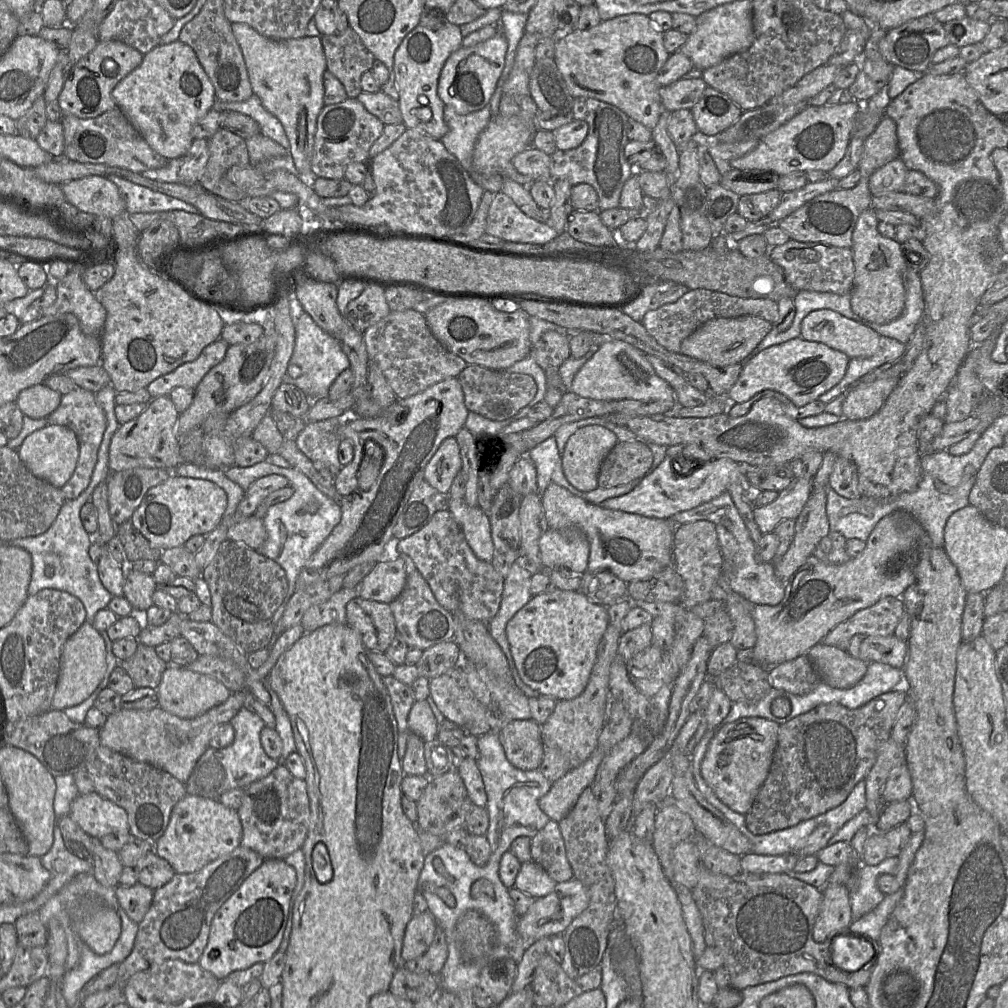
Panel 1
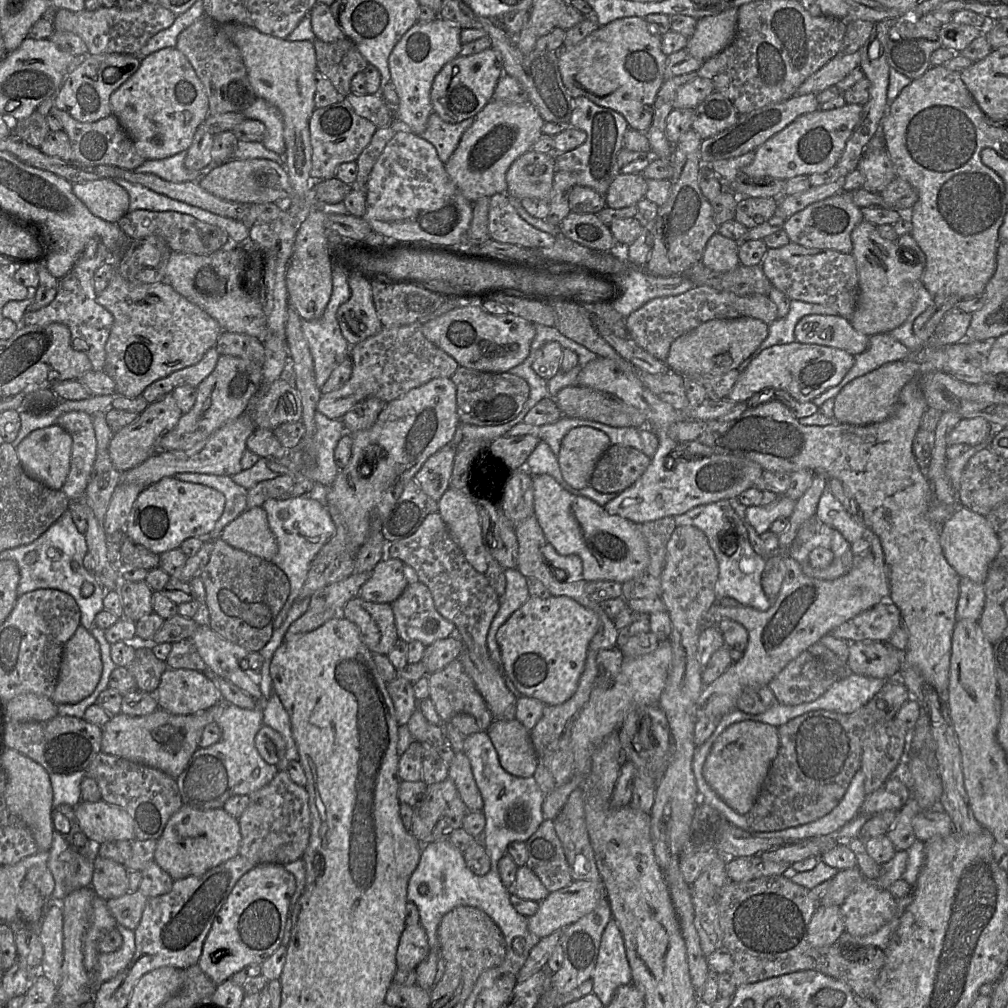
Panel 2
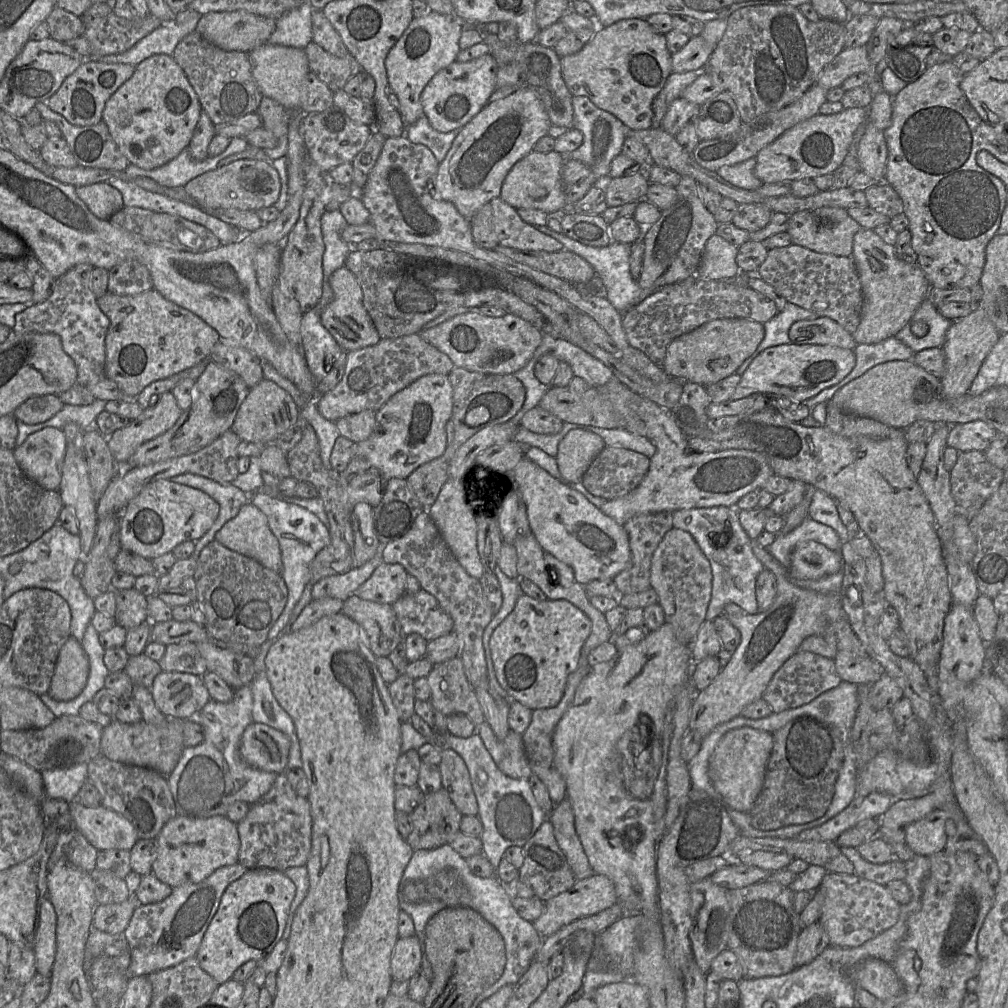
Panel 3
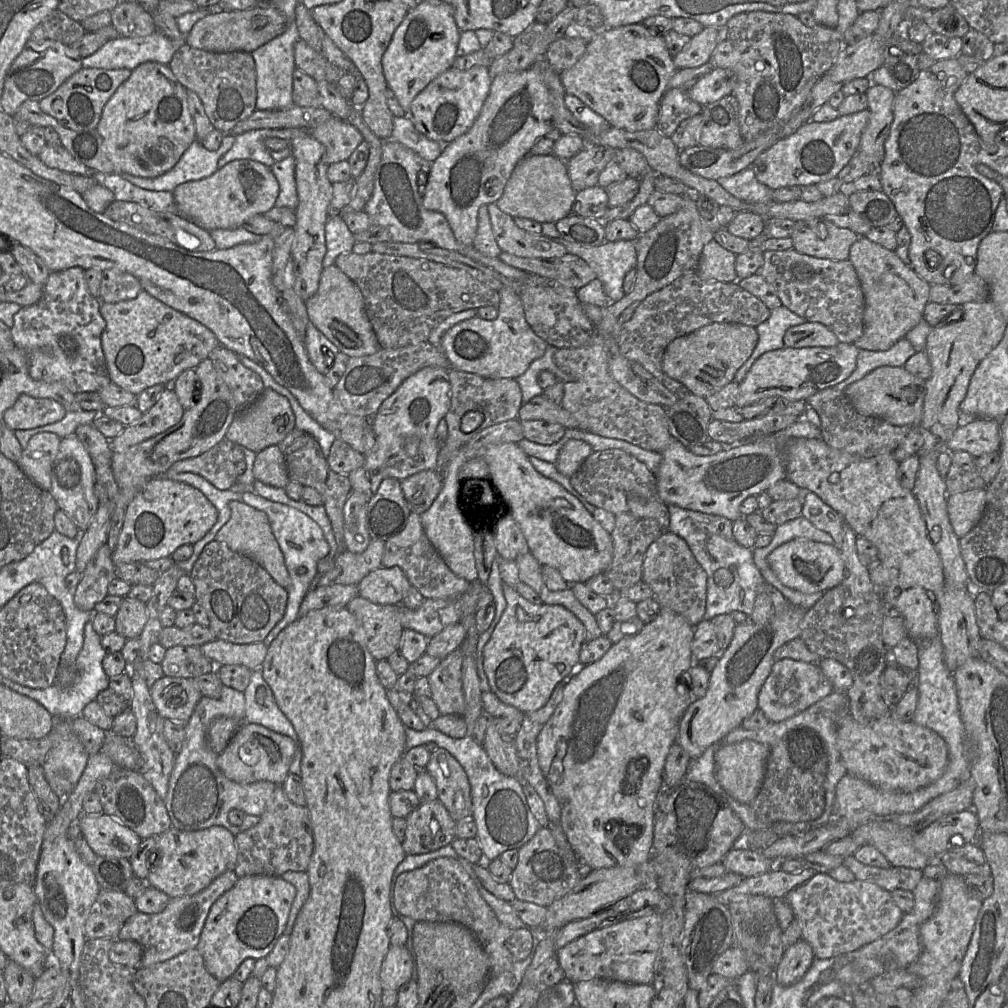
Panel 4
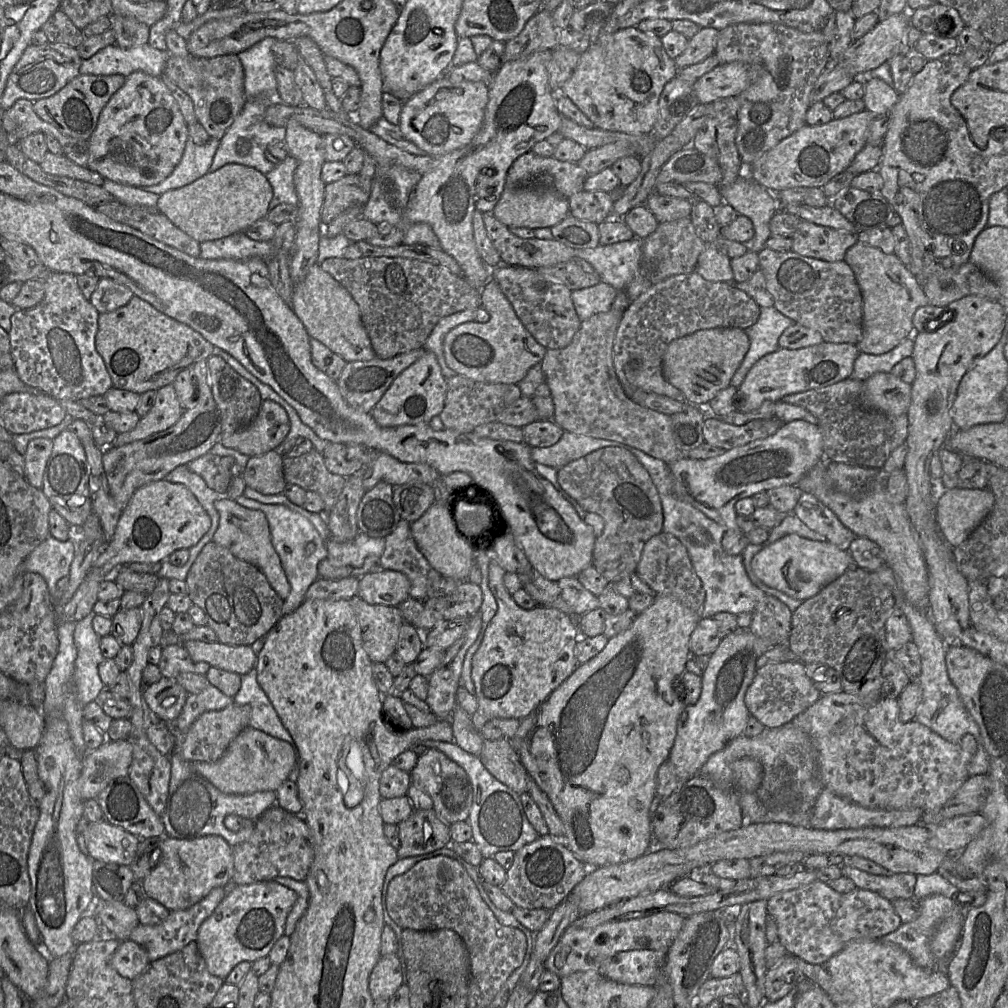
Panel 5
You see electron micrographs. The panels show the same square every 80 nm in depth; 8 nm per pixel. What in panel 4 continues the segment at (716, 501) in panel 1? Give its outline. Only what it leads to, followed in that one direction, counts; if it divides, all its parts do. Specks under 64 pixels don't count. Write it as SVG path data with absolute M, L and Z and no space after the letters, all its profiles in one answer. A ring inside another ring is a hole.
M668 505L668 511L669 532L677 534L687 542L707 574L707 603L703 619L712 620L717 615L731 614L734 611L743 612L750 617L764 579L754 563L752 548L741 546L734 539L733 522L722 516L684 509L676 505ZM720 568L728 569L732 573L733 582L729 587L721 587L715 582L714 573Z

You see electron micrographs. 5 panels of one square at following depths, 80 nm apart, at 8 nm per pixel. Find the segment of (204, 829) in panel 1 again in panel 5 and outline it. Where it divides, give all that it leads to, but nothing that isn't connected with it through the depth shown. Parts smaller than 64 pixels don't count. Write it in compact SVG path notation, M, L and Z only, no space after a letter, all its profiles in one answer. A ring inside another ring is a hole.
M208 835L188 840L179 840L169 837L161 837L158 849L153 852L158 853L156 863L153 865L151 872L141 881L145 897L152 898L169 911L187 909L201 899L203 899L213 888L225 886L232 882L233 875L233 849L220 836Z

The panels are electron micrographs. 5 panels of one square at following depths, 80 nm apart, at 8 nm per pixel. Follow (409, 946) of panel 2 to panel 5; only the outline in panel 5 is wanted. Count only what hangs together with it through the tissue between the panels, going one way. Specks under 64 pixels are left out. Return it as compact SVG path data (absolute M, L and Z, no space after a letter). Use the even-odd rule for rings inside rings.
M399 953L381 956L369 976L369 992L374 1001L389 1000L405 982Z

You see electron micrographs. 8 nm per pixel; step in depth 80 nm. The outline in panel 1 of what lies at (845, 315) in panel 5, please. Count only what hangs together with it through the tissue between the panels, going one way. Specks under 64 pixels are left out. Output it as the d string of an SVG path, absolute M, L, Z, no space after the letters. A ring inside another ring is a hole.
M789 239L784 244L770 247L768 254L783 269L786 281L797 291L832 292L839 295L851 293L855 276L851 248Z

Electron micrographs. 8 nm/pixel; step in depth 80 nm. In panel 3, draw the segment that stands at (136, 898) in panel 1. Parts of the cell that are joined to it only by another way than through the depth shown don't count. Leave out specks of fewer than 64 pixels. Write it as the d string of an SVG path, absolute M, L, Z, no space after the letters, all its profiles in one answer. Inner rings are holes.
M134 897L118 904L97 904L94 910L92 927L111 935L122 934L137 906L138 902Z

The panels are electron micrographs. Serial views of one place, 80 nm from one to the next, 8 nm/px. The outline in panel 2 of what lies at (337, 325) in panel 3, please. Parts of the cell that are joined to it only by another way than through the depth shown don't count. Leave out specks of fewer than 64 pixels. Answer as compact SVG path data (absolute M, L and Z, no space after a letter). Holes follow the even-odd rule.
M349 274L350 298L337 310L343 337L350 346L379 333L383 325L373 302L371 283L358 274Z

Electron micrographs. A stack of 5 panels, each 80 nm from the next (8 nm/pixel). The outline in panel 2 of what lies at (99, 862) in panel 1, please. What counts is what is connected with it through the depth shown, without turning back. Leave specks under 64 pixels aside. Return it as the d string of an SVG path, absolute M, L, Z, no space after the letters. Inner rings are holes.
M96 856L91 887L104 900L121 897L129 892L128 870L113 860Z

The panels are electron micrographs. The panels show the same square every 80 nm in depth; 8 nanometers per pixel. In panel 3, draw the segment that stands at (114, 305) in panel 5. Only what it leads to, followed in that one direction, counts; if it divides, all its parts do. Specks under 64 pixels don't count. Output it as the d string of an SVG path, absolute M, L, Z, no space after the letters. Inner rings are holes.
M127 258L109 269L107 292L135 295L152 288L148 268L136 258Z

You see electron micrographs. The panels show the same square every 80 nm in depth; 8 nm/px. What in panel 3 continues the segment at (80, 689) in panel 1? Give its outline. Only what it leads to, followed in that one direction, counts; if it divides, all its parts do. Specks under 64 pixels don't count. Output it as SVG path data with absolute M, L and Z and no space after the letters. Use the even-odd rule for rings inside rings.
M70 636L60 650L48 693L56 700L72 700L83 691L88 676L88 656L81 642Z

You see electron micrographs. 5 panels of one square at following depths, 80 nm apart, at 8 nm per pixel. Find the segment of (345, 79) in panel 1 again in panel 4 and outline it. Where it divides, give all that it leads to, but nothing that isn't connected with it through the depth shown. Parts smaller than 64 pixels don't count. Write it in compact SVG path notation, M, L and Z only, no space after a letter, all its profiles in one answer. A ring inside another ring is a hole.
M299 40L294 45L296 69L313 77L316 81L327 81L337 84L346 73L343 69L331 64L322 52L318 52Z

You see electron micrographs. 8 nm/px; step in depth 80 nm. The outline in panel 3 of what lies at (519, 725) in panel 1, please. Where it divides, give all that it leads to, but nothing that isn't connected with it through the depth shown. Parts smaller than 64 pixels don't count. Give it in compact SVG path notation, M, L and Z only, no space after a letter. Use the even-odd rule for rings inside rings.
M486 721L477 726L477 733L504 774L515 779L531 777L533 773L521 734L510 729L505 739L499 739Z

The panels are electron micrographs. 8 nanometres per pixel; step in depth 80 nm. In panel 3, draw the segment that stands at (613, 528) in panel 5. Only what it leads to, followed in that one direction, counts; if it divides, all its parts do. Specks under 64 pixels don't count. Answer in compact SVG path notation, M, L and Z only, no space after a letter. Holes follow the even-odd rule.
M605 447L592 461L581 484L592 495L608 501L623 497L643 480L650 459L623 447ZM673 512L639 514L623 524L629 538L631 563L628 568L613 578L618 589L618 595L643 592L651 587L650 571L653 553L666 533L673 528Z

